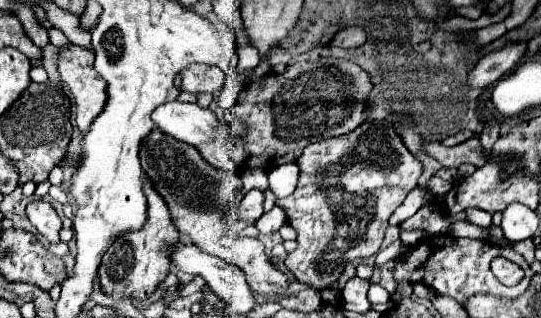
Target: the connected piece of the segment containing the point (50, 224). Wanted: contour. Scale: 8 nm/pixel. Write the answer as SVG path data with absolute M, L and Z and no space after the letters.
M30 201L30 205L26 207L26 215L40 235L44 235L50 243L60 243L62 221L50 203Z

